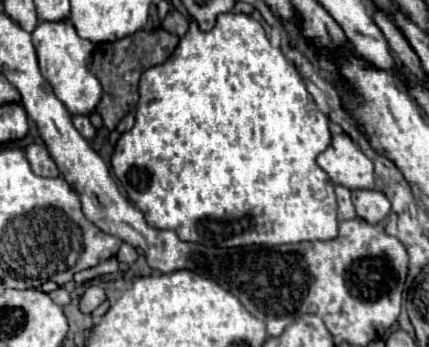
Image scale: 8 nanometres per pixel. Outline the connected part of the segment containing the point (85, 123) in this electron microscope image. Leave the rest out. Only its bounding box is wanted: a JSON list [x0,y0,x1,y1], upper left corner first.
[72,114,96,140]

